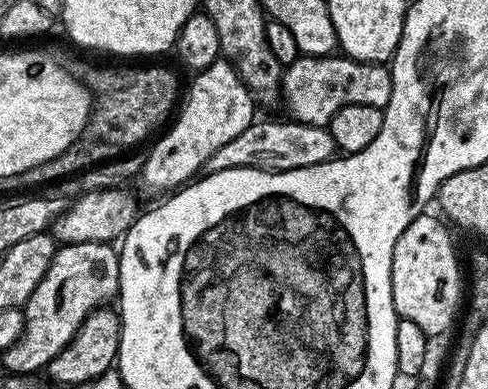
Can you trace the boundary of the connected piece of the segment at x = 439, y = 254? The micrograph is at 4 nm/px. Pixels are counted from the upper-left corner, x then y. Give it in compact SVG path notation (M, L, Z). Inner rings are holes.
M415 216L404 235L400 235L392 255L394 310L401 320L416 323L431 338L449 331L464 301L464 273L458 270L458 257L454 254L454 241L445 229L447 226L439 221L434 217Z

